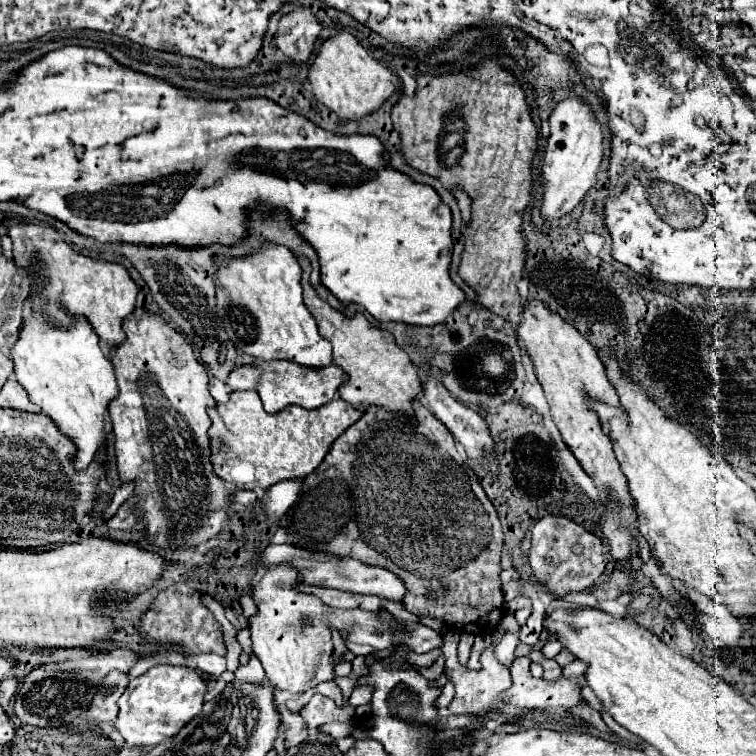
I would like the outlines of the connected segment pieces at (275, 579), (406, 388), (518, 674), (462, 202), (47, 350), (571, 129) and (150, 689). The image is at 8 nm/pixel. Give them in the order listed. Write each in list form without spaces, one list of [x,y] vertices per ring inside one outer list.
[[[291,563],[279,565],[263,565],[261,571],[255,571],[251,595],[257,605],[257,613],[249,617],[253,653],[259,657],[269,683],[283,691],[307,691],[321,681],[331,681],[336,674],[332,655],[334,652],[331,633],[333,629],[347,633],[347,641],[363,643],[375,647],[379,651],[389,649],[393,643],[401,641],[409,645],[415,653],[429,653],[431,649],[439,649],[443,643],[443,635],[425,627],[411,625],[399,621],[409,629],[409,635],[393,635],[389,623],[379,621],[377,613],[363,609],[335,609],[325,605],[319,597],[305,593],[299,589],[303,585],[301,573],[291,567]]]
[[[297,257],[297,261],[303,269],[301,285],[303,285],[305,305],[311,311],[311,315],[315,317],[321,337],[325,337],[333,345],[333,363],[339,365],[345,371],[345,375],[349,377],[349,381],[339,387],[341,399],[353,407],[381,405],[389,411],[411,413],[413,411],[411,401],[421,391],[421,381],[419,381],[417,369],[413,367],[413,363],[409,361],[405,351],[401,351],[395,345],[393,335],[389,331],[381,331],[381,329],[373,327],[363,317],[363,313],[355,313],[353,317],[347,317],[341,311],[333,309],[327,301],[323,301],[309,281],[311,261],[305,257]]]
[[[517,657],[511,665],[511,679],[513,685],[505,693],[509,705],[517,705],[523,709],[571,709],[581,701],[579,687],[585,683],[583,679],[565,679],[559,677],[557,681],[535,679],[529,673],[531,659]]]
[[[455,191],[453,193],[455,197],[457,197],[457,201],[459,201],[459,209],[461,209],[461,215],[463,215],[463,219],[471,219],[471,199],[469,199],[469,195],[465,195],[465,191]]]
[[[31,313],[27,325],[19,329],[19,339],[11,347],[15,377],[29,393],[31,401],[47,413],[59,429],[77,445],[77,469],[87,469],[95,451],[105,443],[105,413],[113,397],[117,397],[117,383],[113,365],[105,359],[99,337],[81,315],[69,315],[67,327],[57,327],[45,313]]]
[[[563,99],[549,117],[551,135],[547,139],[547,149],[543,155],[543,177],[545,195],[541,213],[545,219],[553,221],[561,215],[573,211],[585,193],[595,185],[597,171],[603,161],[603,127],[595,117],[593,107],[581,99]]]
[[[155,665],[147,673],[133,679],[119,697],[119,717],[115,727],[127,743],[155,747],[161,741],[177,735],[185,723],[199,715],[205,693],[207,683],[197,669],[183,665]]]

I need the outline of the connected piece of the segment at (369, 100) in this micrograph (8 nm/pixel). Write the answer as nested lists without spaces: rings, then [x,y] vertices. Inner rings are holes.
[[[339,31],[337,35],[325,39],[309,65],[309,83],[317,101],[325,103],[343,119],[357,119],[367,113],[377,111],[399,89],[399,79],[395,73],[385,69],[369,51],[355,39],[349,31]]]

